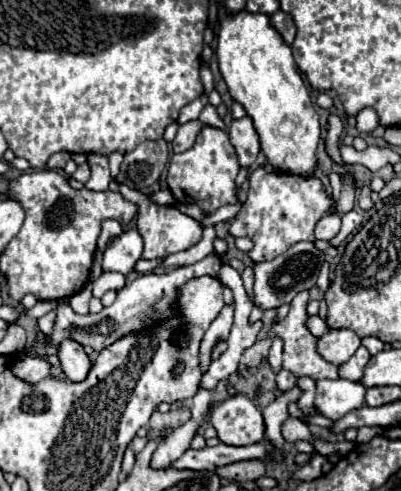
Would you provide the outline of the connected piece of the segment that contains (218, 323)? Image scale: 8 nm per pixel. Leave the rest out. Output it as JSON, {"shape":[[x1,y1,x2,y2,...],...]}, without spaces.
{"shape":[[234,303,222,307,220,315,212,321,208,333,204,335,204,341,202,341,202,345,200,345,200,367,202,367,204,371,208,369,208,365,210,365,210,361,212,361,212,359,210,359,210,349,212,349,218,341,222,341,222,339,226,339,226,337,230,335,232,319,234,319]]}

